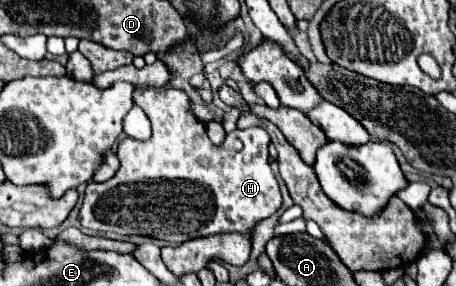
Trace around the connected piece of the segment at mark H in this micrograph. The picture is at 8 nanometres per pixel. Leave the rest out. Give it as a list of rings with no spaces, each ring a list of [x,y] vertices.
[[[144,87],[144,89],[134,89],[134,103],[146,113],[146,117],[150,119],[152,123],[152,137],[148,141],[136,141],[136,139],[130,139],[130,137],[124,137],[118,145],[118,159],[122,159],[122,165],[118,169],[118,173],[104,181],[104,183],[88,183],[86,185],[86,193],[84,193],[84,201],[82,201],[82,207],[80,207],[80,223],[82,227],[88,227],[88,229],[94,229],[94,231],[102,231],[102,233],[118,233],[118,235],[144,235],[144,237],[154,237],[154,239],[164,239],[164,241],[170,241],[170,243],[184,243],[184,241],[190,241],[190,239],[196,239],[196,237],[208,237],[208,235],[216,235],[216,233],[228,233],[228,231],[248,231],[252,229],[258,221],[274,215],[280,205],[282,205],[282,193],[280,193],[280,187],[278,187],[278,181],[270,169],[270,163],[268,163],[268,143],[270,143],[270,137],[264,129],[260,127],[250,127],[250,129],[234,129],[232,133],[226,135],[226,139],[222,141],[222,145],[212,145],[212,141],[208,139],[206,135],[206,125],[202,121],[198,121],[190,111],[188,111],[188,95],[180,89],[152,89],[152,87]]]

